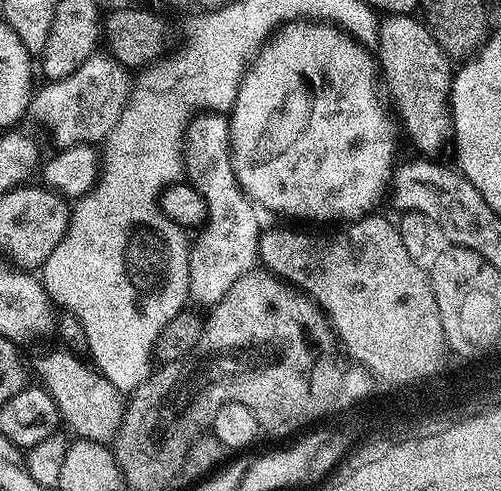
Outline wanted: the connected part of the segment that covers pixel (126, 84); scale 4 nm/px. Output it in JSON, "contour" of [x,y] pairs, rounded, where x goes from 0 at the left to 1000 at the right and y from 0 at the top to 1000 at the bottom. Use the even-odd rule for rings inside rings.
{"contour":[[[186,108],[178,114],[178,122],[170,122],[170,130],[162,130],[162,138],[154,138],[154,147],[112,167],[96,165],[86,171],[94,175],[82,177],[80,183],[76,177],[62,204],[60,230],[72,232],[102,263],[120,299],[204,291],[234,253],[242,228],[253,218],[259,202],[265,159],[253,151],[259,151],[255,136],[242,132],[234,120],[222,116],[220,108]]]}

